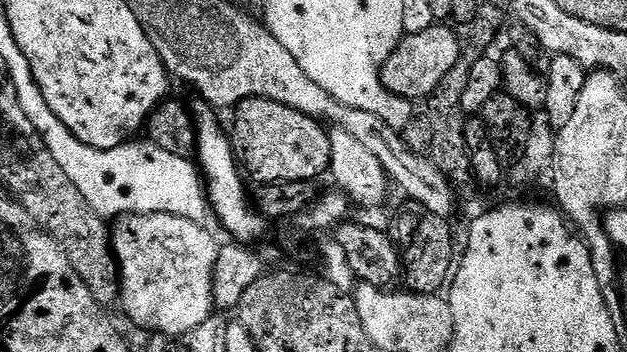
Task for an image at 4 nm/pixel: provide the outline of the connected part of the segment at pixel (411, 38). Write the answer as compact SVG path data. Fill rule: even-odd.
M436 24L425 32L407 34L383 65L383 86L391 94L402 98L426 99L437 88L441 78L457 63L460 45L460 35L455 35L447 24Z

